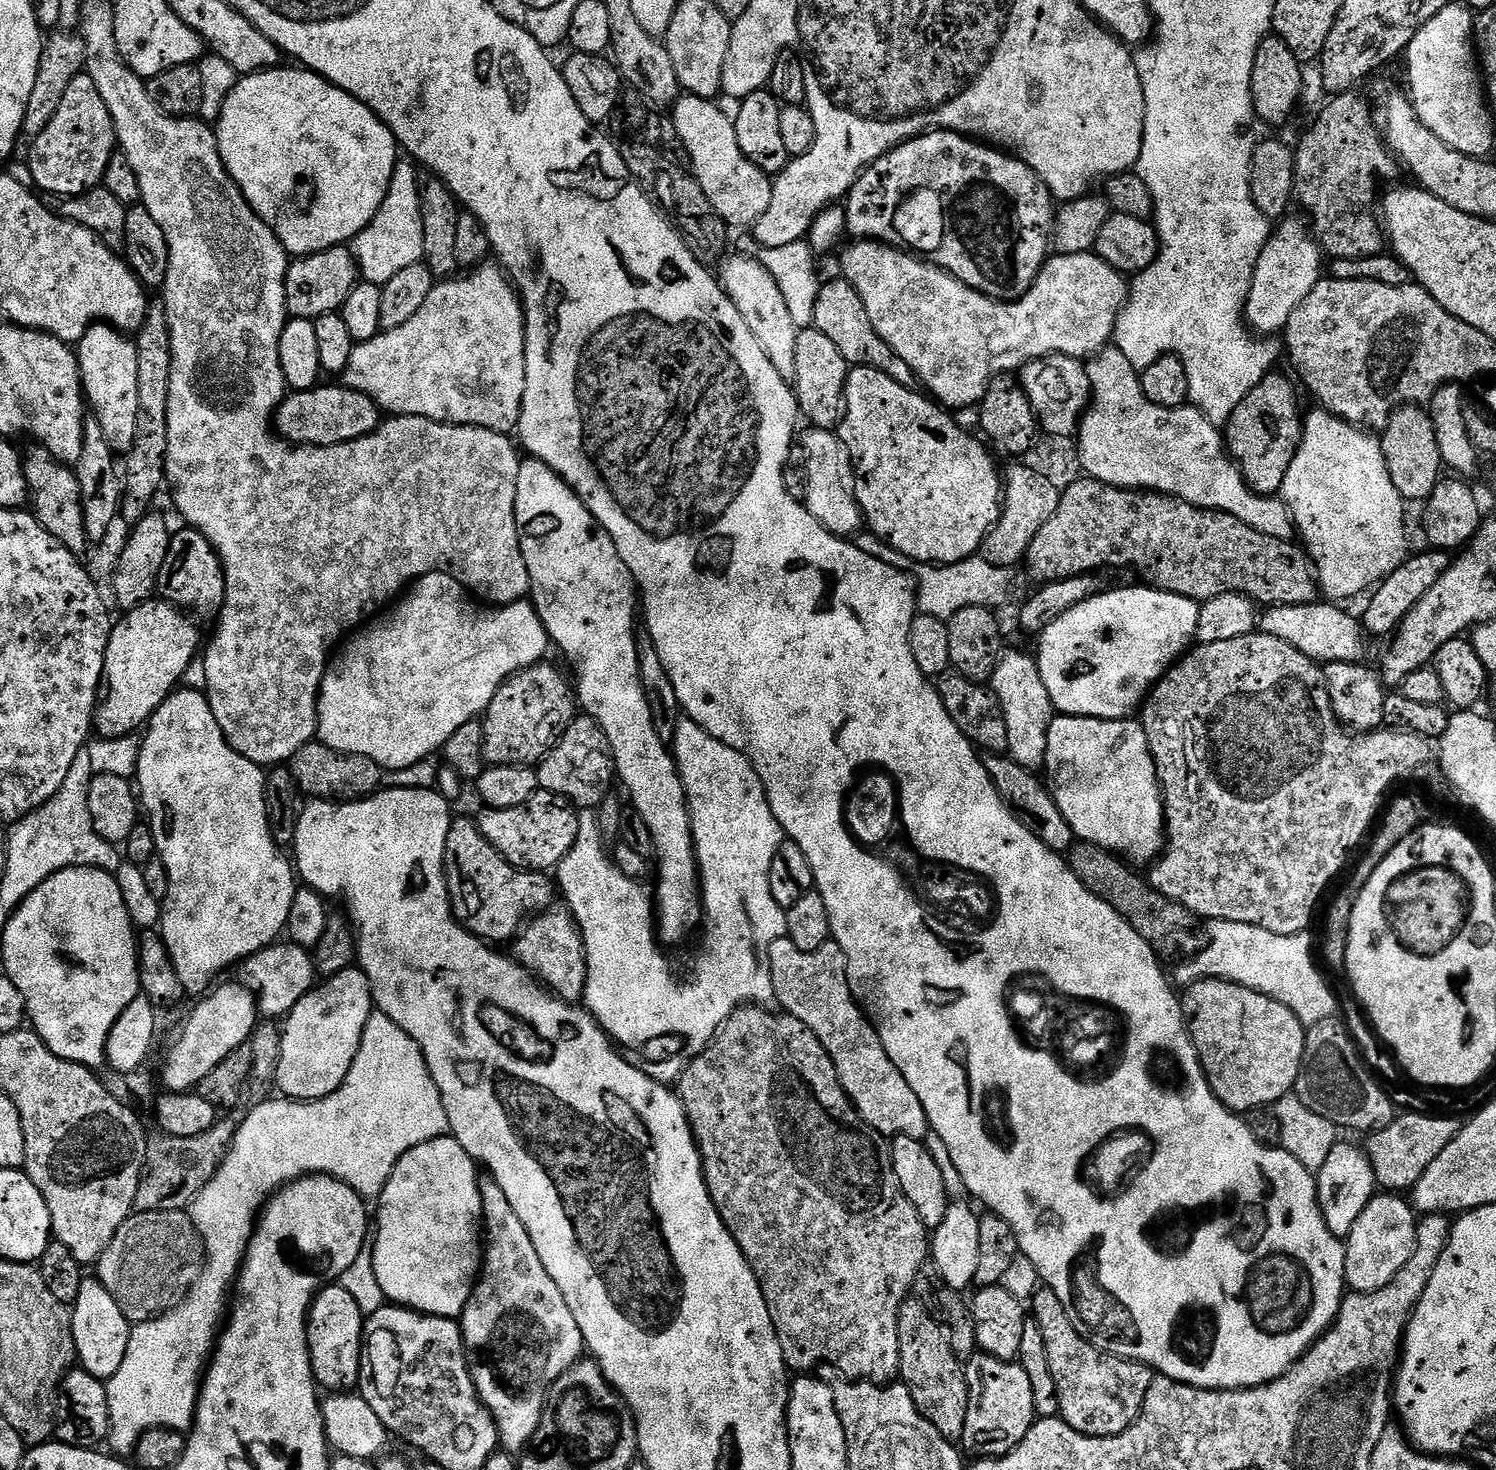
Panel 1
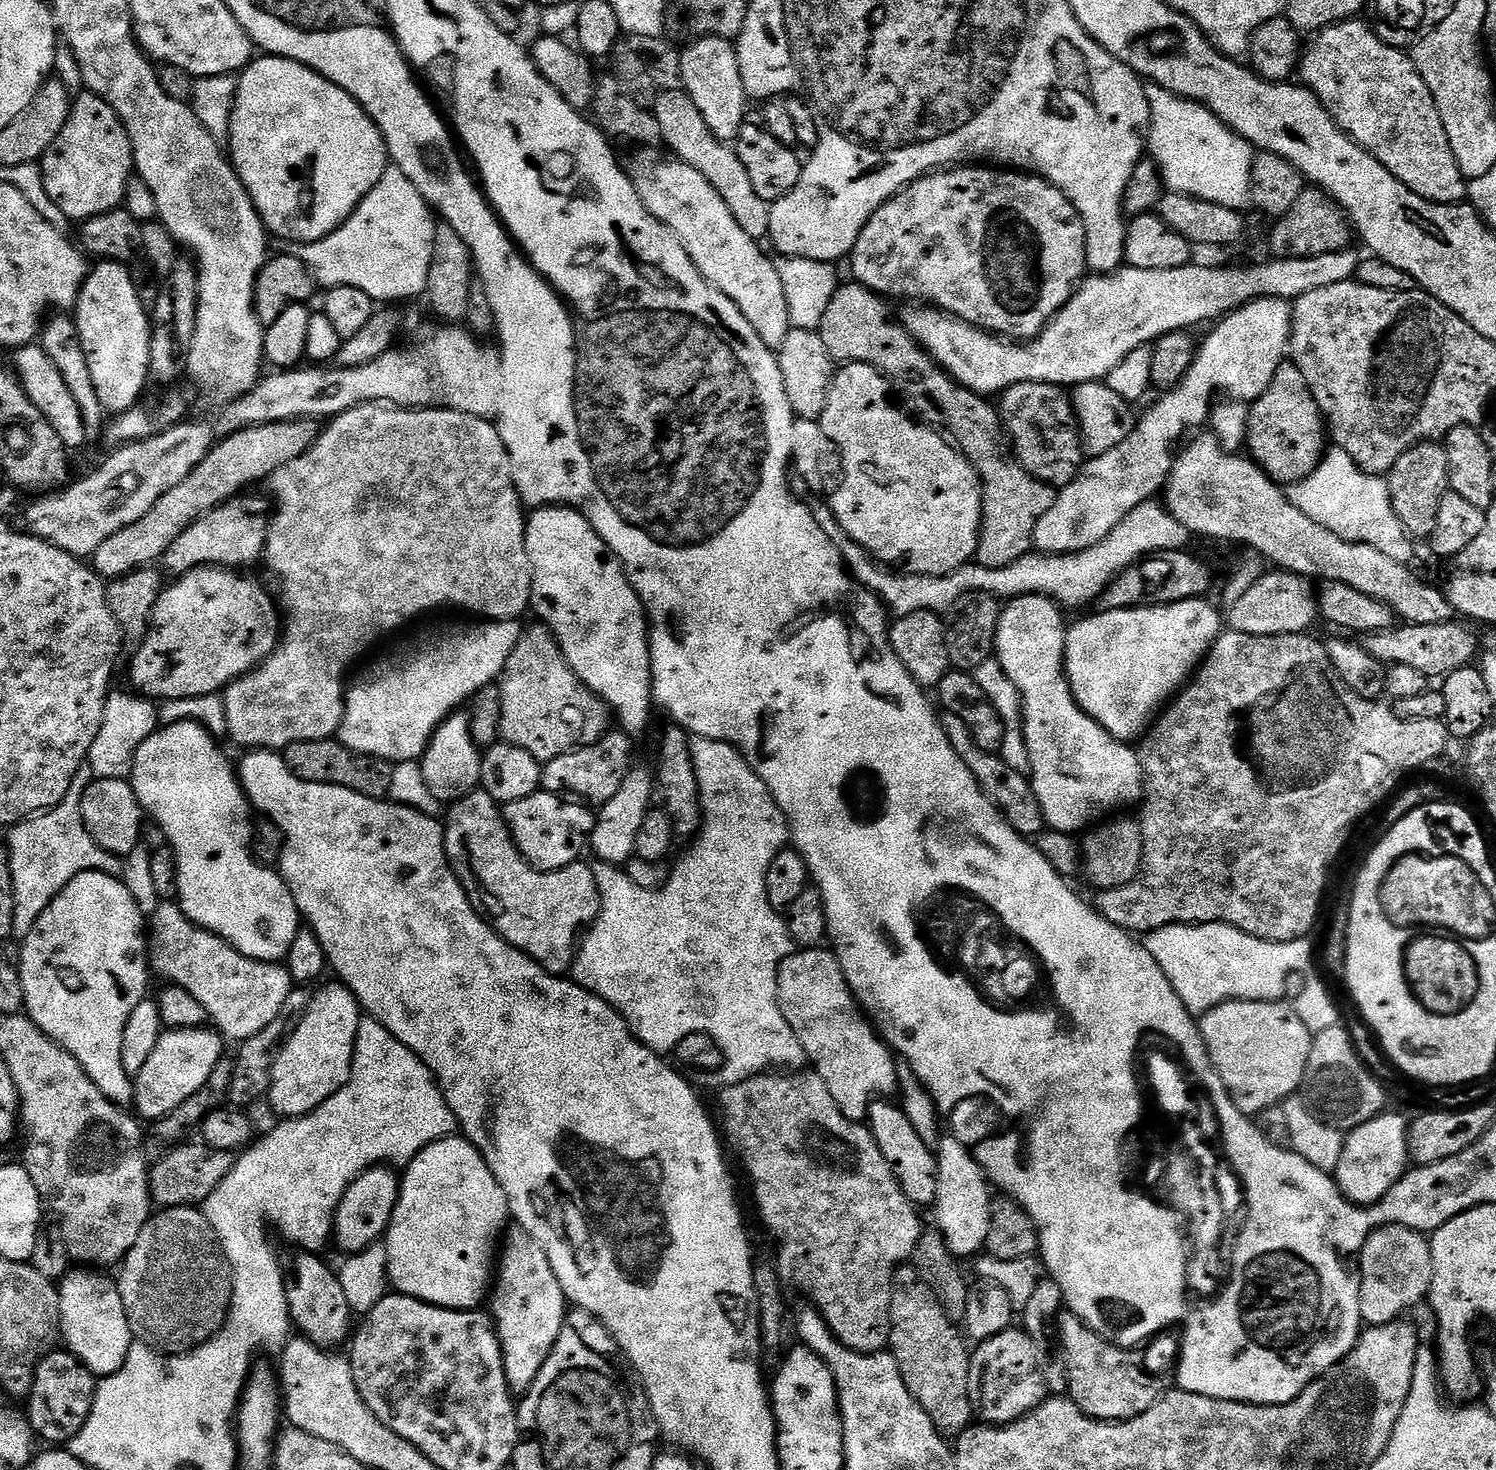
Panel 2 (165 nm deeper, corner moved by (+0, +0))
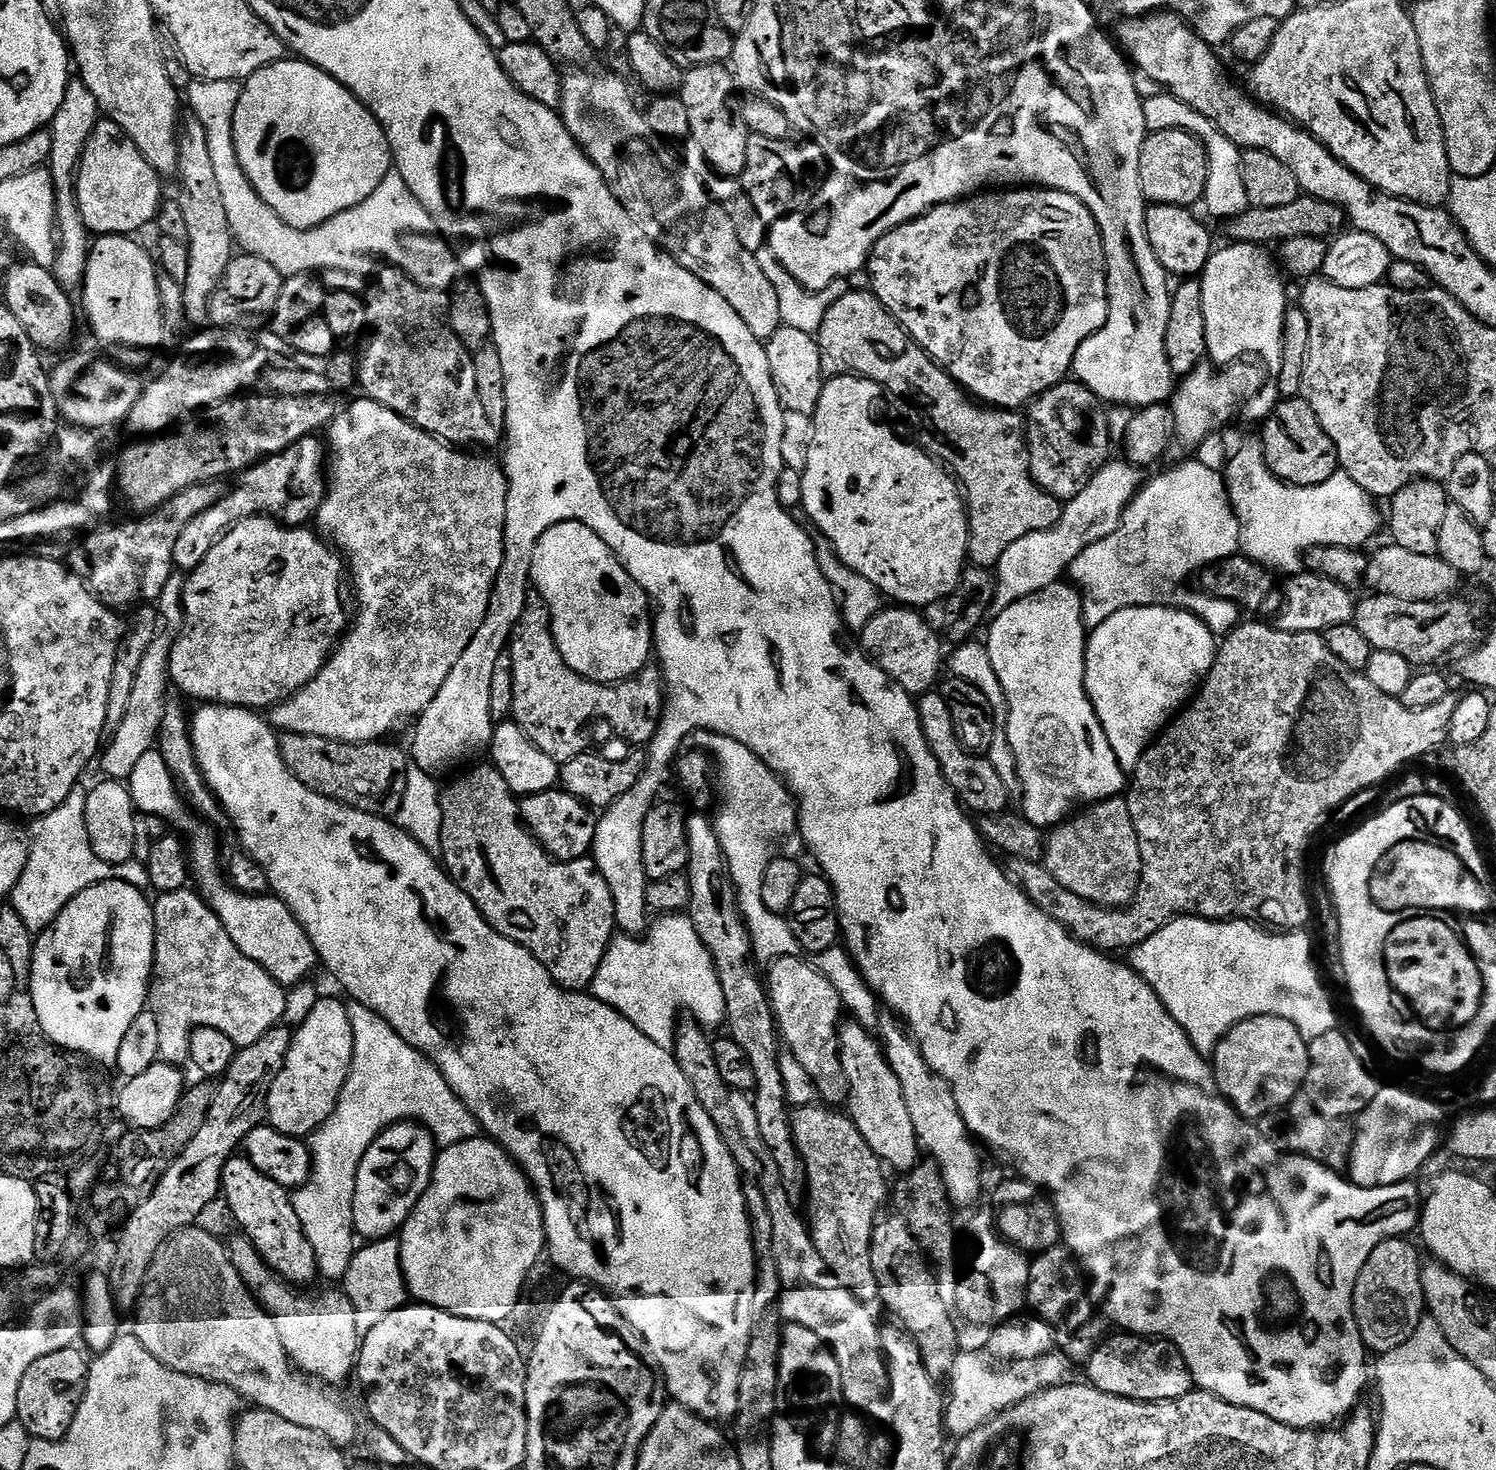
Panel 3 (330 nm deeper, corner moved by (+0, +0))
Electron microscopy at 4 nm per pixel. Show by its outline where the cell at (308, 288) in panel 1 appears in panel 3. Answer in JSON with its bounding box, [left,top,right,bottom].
[208,254,285,329]

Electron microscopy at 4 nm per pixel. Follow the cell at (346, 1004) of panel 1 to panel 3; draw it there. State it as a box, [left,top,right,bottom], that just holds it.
[267,995,354,1138]

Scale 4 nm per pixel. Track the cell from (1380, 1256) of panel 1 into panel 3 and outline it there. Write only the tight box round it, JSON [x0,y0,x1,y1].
[1352,1238,1425,1353]

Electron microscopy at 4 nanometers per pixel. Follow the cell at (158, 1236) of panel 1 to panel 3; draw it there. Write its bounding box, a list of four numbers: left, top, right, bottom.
[134,1226,360,1446]

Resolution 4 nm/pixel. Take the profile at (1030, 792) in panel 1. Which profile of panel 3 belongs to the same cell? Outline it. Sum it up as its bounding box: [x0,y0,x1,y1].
[916,690,1010,814]

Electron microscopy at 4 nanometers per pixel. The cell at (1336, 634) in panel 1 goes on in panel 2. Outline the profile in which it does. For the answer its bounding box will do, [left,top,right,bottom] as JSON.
[1363,622,1476,678]

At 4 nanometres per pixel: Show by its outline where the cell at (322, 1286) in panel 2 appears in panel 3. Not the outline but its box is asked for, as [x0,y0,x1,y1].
[220,1154,321,1286]

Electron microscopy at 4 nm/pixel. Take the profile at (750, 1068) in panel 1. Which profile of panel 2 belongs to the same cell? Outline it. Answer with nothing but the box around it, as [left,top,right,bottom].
[720,1070,922,1352]

